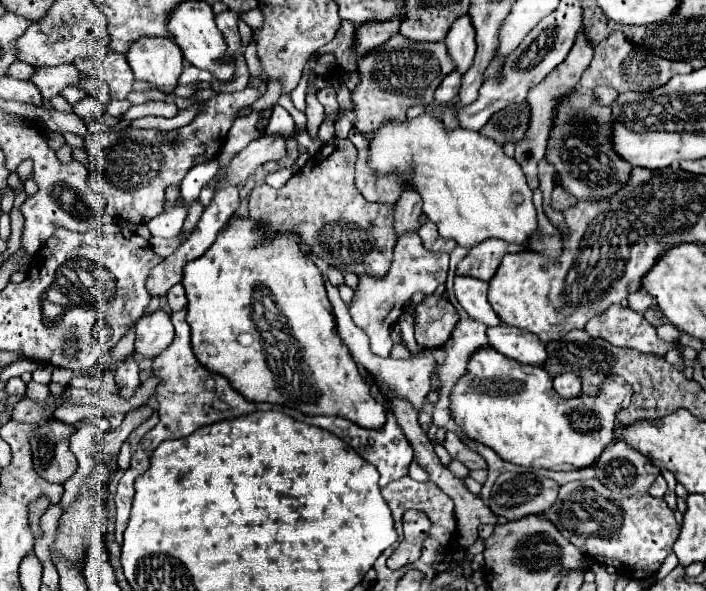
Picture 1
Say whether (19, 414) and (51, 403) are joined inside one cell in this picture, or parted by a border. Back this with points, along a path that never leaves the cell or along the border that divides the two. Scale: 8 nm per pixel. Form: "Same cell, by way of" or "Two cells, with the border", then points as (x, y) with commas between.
Same cell, by way of (24, 409)

